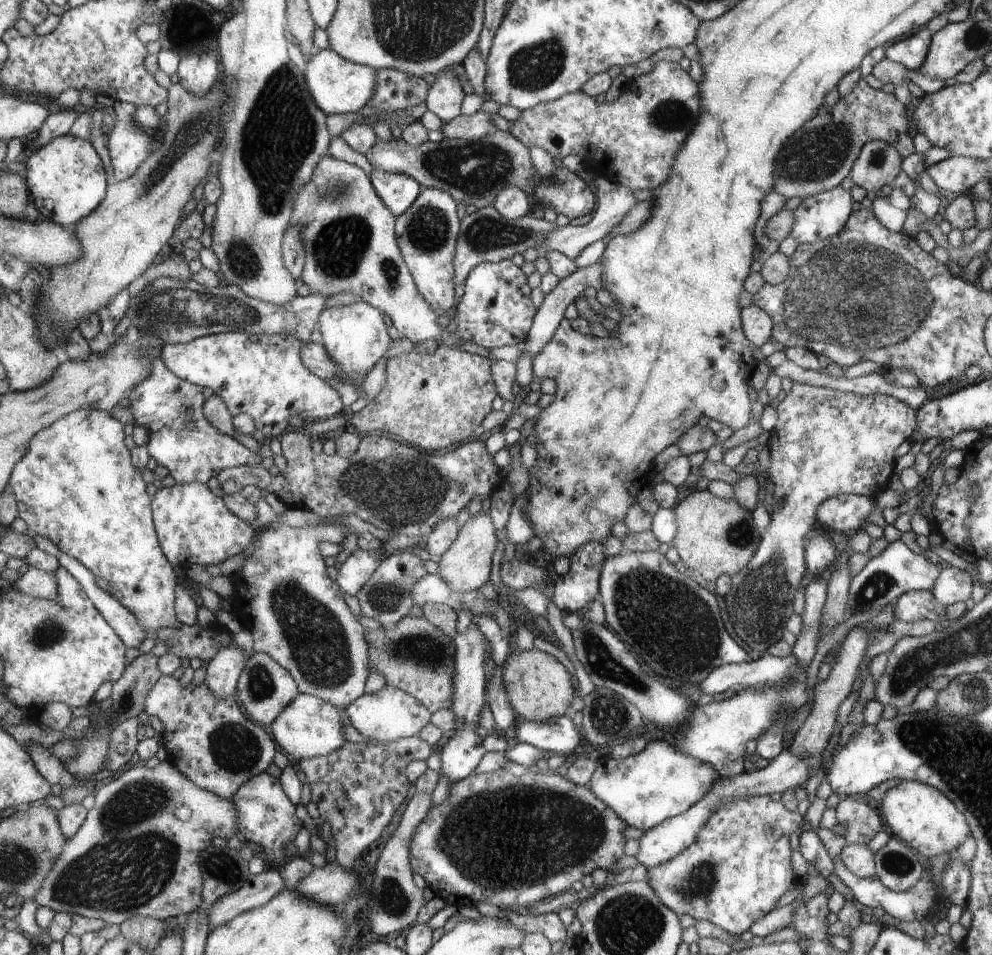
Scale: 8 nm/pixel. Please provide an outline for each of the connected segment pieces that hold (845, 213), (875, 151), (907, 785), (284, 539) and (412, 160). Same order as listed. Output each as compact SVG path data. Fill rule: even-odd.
M840 186L805 197L792 211L794 225L789 236L802 245L838 235L848 224L852 202L850 192Z
M875 139L861 149L860 158L853 165L852 180L867 192L875 192L898 176L902 160L892 144Z
M902 779L898 786L884 794L877 806L893 834L928 858L947 851L956 852L962 838L971 833L962 812L958 811L953 802L932 785L920 781Z
M337 515L330 522L293 528L280 521L269 524L256 535L243 551L250 551L242 570L231 575L234 595L230 602L232 614L237 617L242 628L248 629L254 639L254 652L268 654L280 664L296 682L299 693L313 695L329 701L338 709L345 710L364 694L364 682L368 678L369 646L364 642L364 628L354 618L350 608L346 606L343 593L326 574L326 564L320 554L320 544L343 544L350 534L372 534L379 541L391 536L373 524L362 521L356 516Z
M494 129L480 139L448 139L414 147L402 139L377 140L365 153L374 169L384 173L401 173L416 180L422 188L441 189L458 203L482 209L493 205L497 195L507 187L516 186L533 194L532 162L529 148L512 133Z

